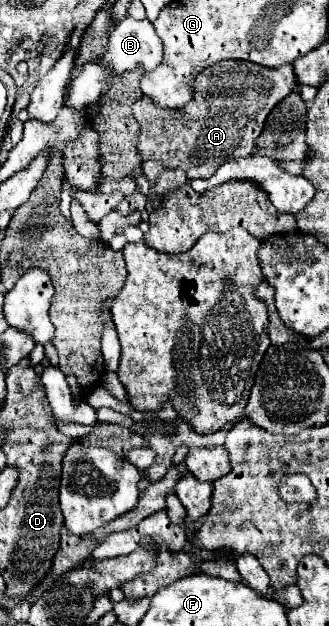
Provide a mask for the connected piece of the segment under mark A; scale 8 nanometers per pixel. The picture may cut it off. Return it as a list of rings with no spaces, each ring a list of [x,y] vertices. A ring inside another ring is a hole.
[[[224,60],[198,74],[194,100],[186,108],[170,112],[168,108],[158,108],[148,96],[138,98],[132,112],[140,124],[138,154],[150,184],[166,168],[184,170],[188,180],[210,178],[226,160],[252,156],[266,116],[296,88],[292,70],[292,64],[266,68],[240,60]],[[180,148],[184,150],[184,162],[158,162],[154,158],[158,152],[160,156],[180,156]]]

